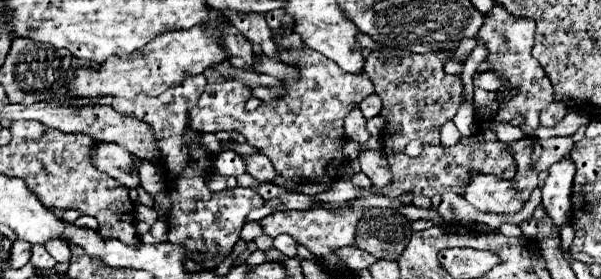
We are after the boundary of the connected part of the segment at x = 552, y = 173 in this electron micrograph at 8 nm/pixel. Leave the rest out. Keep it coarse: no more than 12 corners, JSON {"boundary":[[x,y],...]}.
{"boundary":[[573,161],[549,167],[543,183],[543,207],[569,223]]}

